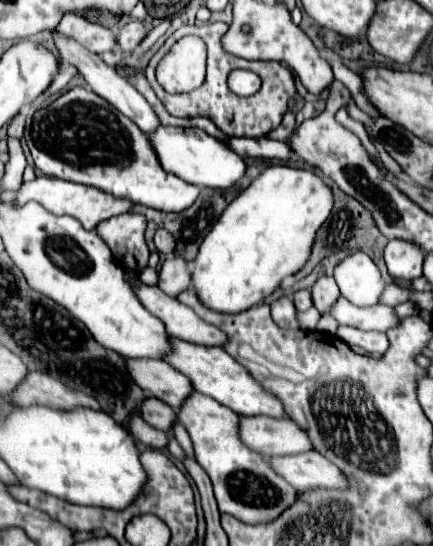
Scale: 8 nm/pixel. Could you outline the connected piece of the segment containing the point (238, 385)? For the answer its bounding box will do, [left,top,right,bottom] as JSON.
[167,338,287,418]

